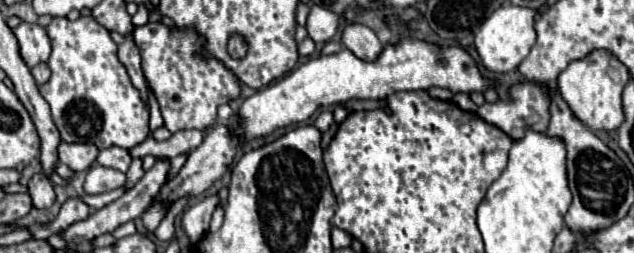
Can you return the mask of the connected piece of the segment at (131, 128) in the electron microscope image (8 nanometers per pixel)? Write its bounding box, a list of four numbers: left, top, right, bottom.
[40,16,148,150]

